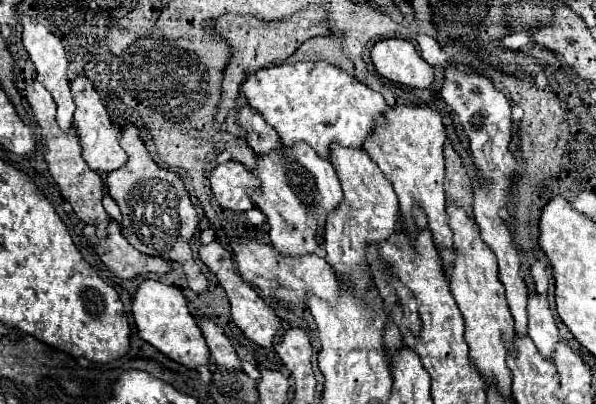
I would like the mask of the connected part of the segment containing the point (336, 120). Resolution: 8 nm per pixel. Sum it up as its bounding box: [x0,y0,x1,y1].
[240,61,390,159]

